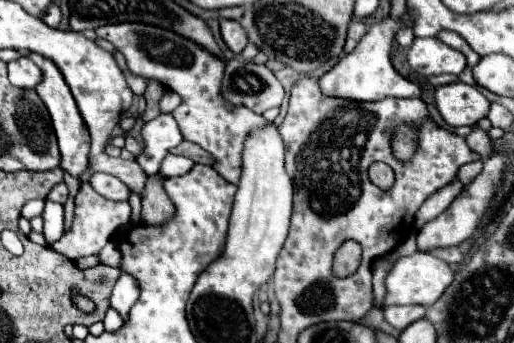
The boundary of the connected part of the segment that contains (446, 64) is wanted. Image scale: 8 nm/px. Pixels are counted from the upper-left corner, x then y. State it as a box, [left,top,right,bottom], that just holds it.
[407,38,467,78]

